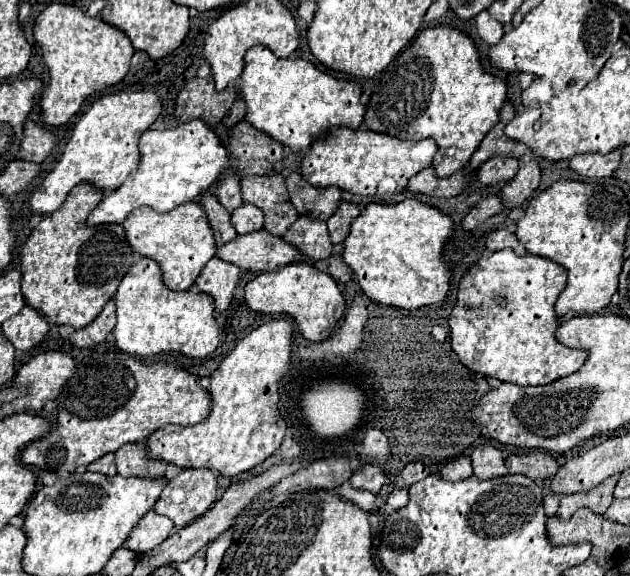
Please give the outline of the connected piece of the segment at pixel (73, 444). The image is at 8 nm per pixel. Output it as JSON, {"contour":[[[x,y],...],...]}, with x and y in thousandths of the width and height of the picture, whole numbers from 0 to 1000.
{"contour":[[[81,568],[81,578],[68,592],[68,609],[94,606],[119,616],[125,623],[125,644],[119,655],[106,665],[106,672],[97,679],[97,689],[90,689],[90,738],[84,741],[75,759],[65,759],[52,769],[46,769],[37,786],[33,800],[43,807],[56,807],[78,818],[116,818],[125,807],[141,807],[151,797],[157,797],[167,786],[183,786],[198,769],[221,769],[230,766],[243,748],[249,748],[259,738],[281,734],[281,738],[310,738],[322,731],[335,717],[335,682],[319,672],[319,658],[297,648],[294,641],[281,637],[278,630],[249,627],[243,634],[227,634],[227,627],[217,627],[214,620],[186,609],[179,602],[179,585],[167,589],[160,599],[148,606],[125,606],[113,595],[100,592],[90,578],[90,568]]]}

